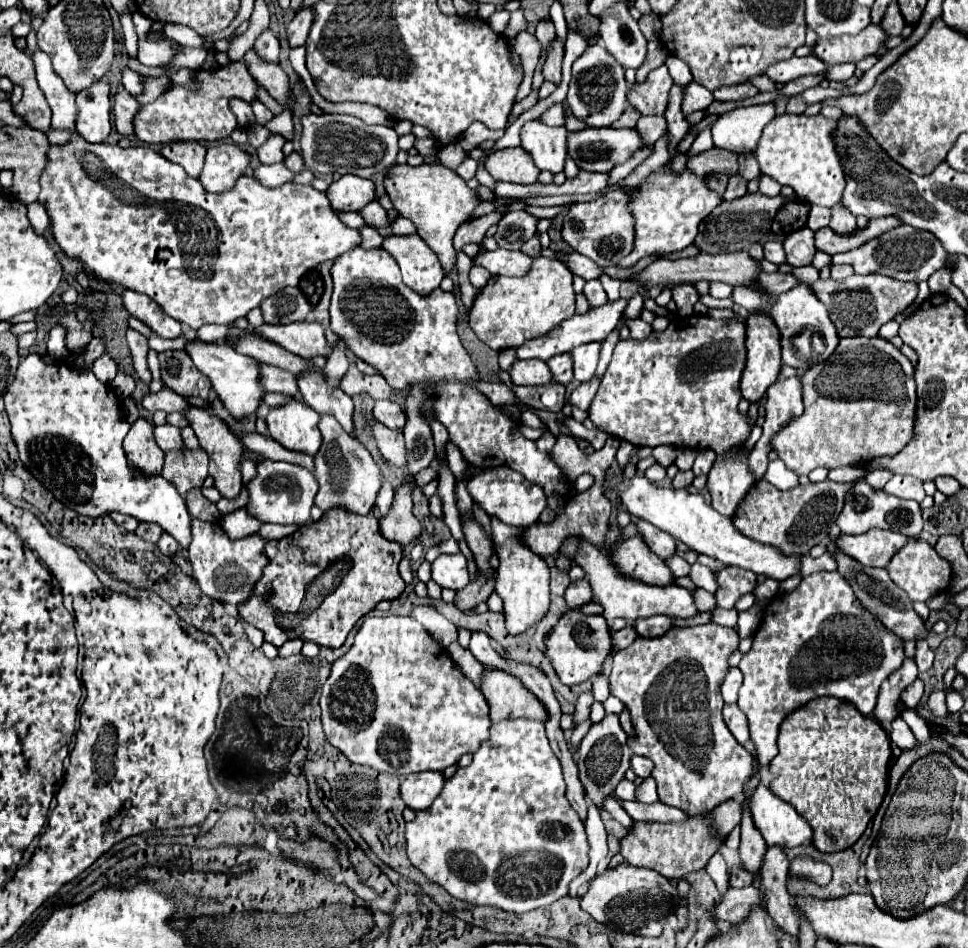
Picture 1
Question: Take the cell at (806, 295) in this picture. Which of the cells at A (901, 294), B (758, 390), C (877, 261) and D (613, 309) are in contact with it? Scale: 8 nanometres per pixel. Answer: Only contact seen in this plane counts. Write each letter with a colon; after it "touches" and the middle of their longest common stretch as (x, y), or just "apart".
A: touches (826, 309)
B: touches (779, 335)
C: apart
D: apart

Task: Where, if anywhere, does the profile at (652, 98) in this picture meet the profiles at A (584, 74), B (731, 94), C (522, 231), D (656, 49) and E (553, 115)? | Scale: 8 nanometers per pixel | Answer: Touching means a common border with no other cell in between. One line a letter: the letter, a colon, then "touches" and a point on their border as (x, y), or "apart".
A: touches (626, 95)
B: apart
C: apart
D: touches (648, 73)
E: apart

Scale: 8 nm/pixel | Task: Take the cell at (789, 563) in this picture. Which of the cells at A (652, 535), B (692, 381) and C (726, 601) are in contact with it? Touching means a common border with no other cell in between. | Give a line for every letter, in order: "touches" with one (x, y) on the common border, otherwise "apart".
A: touches (655, 526)
B: touches (719, 512)
C: touches (740, 568)

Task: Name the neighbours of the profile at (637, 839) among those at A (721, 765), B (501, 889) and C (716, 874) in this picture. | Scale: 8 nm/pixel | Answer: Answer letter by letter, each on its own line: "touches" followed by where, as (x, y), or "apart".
A: touches (715, 808)
B: apart
C: touches (708, 859)

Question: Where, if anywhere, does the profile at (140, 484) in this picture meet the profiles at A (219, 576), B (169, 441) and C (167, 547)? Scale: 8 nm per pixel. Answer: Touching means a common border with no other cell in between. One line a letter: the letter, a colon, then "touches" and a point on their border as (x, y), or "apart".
A: touches (190, 534)
B: apart
C: touches (174, 538)

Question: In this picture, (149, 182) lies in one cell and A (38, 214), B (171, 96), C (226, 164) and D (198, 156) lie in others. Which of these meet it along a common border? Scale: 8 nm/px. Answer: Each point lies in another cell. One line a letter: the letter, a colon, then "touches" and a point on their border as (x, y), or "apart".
A: touches (46, 211)
B: touches (147, 144)
C: touches (215, 192)
D: touches (177, 164)

